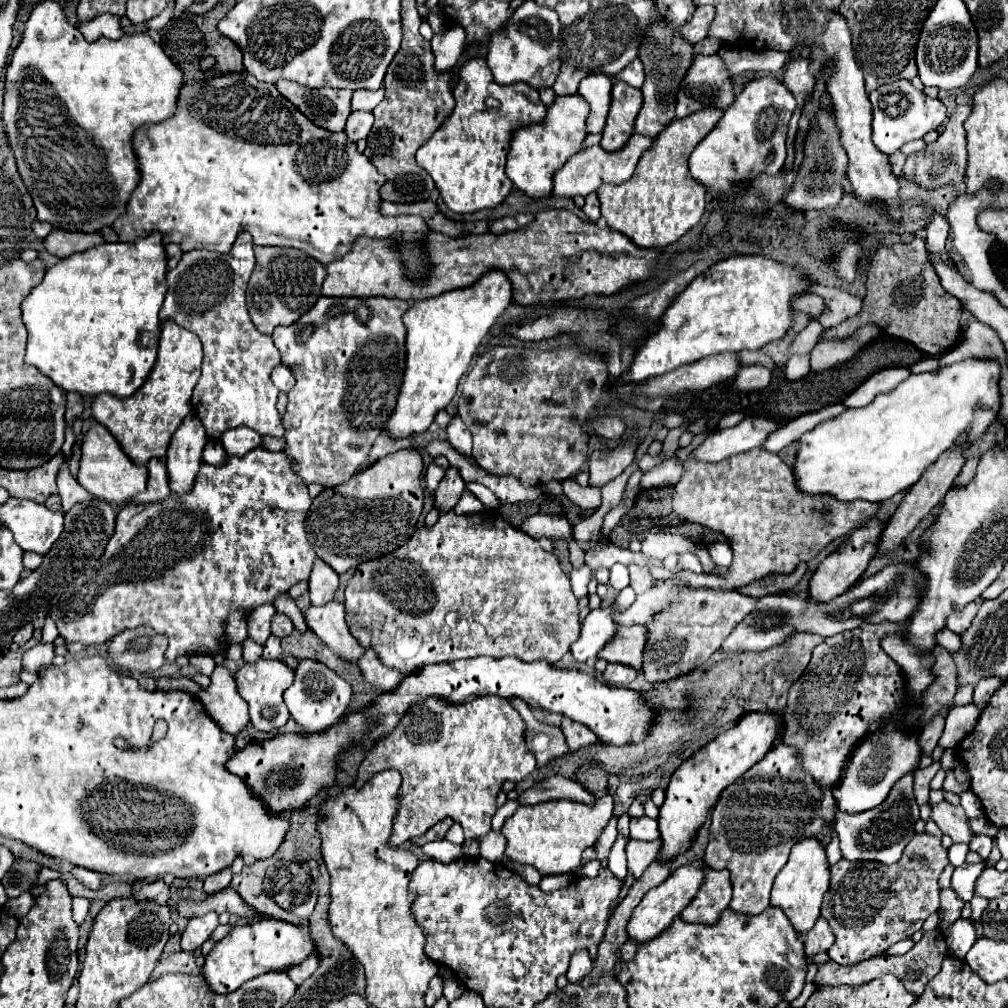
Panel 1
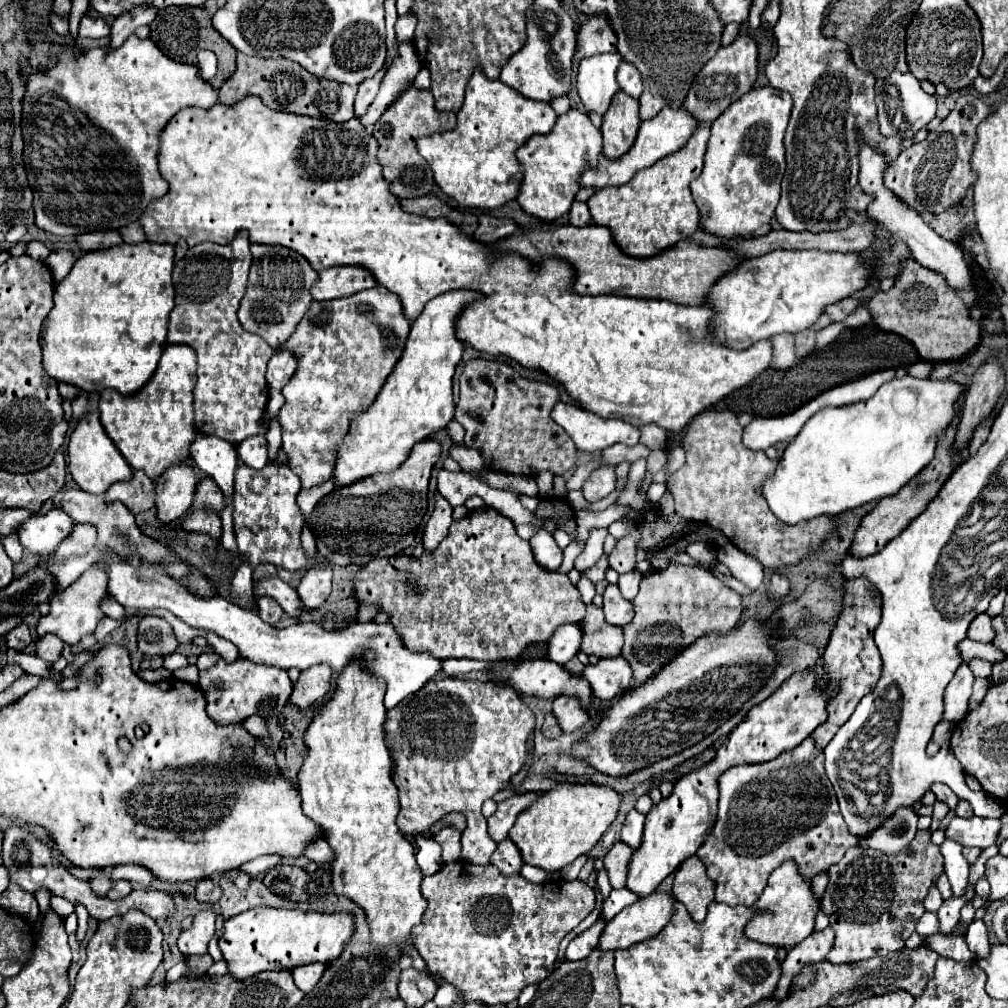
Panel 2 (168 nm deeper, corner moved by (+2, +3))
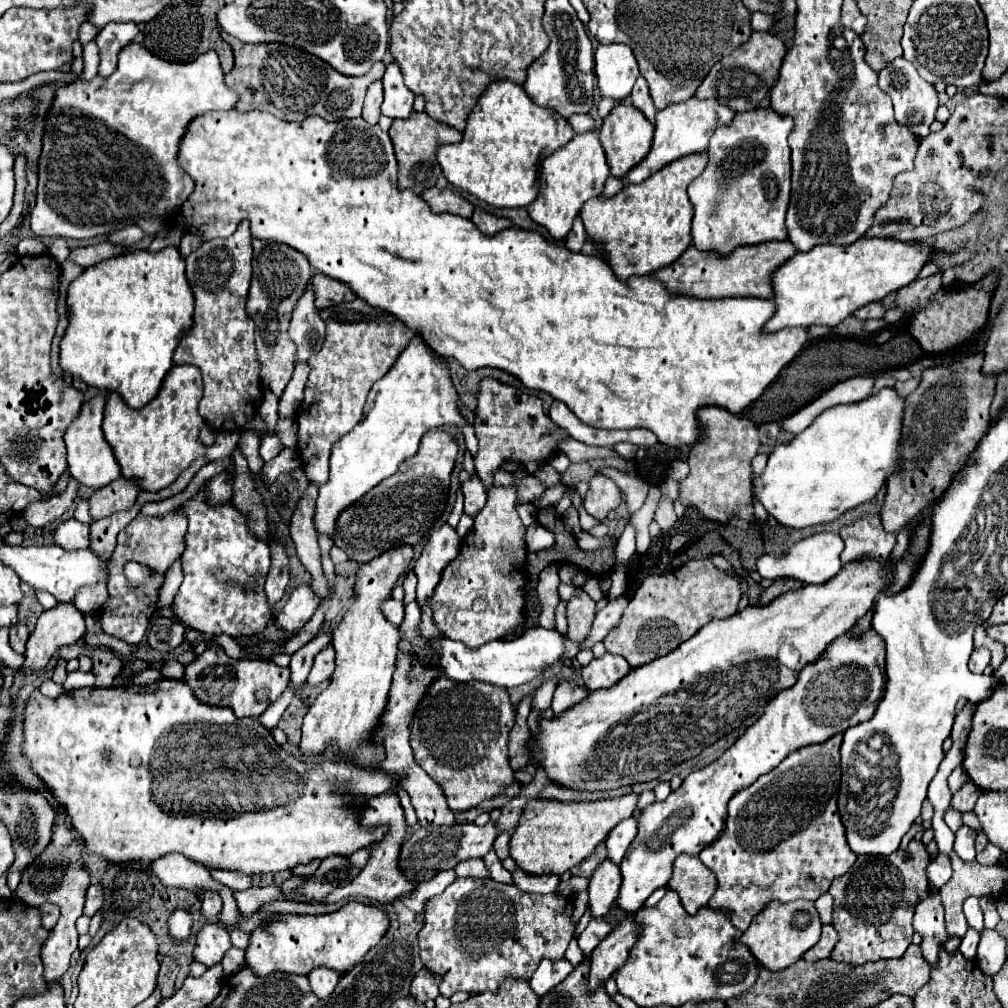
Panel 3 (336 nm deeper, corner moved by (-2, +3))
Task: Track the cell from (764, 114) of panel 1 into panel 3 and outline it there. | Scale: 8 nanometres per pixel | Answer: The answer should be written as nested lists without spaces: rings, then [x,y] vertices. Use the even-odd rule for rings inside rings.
[[[754,109],[754,111],[746,111],[746,113],[738,113],[732,121],[732,125],[716,129],[712,139],[710,139],[710,147],[708,147],[708,165],[702,171],[702,175],[688,187],[688,195],[690,201],[694,205],[694,219],[692,219],[692,245],[702,251],[702,253],[716,253],[720,257],[728,257],[736,247],[742,245],[758,245],[758,243],[766,243],[766,241],[784,241],[788,239],[786,233],[786,211],[788,211],[788,203],[790,203],[790,147],[788,147],[788,133],[792,131],[792,117],[780,117],[778,113],[772,113],[770,109]]]

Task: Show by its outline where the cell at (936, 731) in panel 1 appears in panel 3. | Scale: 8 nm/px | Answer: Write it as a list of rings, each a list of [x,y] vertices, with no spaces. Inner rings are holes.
[[[974,647],[970,655],[970,671],[972,673],[982,673],[984,667],[990,663],[990,651],[986,647]]]

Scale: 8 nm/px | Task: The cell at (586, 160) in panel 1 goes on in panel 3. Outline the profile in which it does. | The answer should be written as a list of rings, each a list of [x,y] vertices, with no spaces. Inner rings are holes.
[[[690,97],[682,103],[674,103],[668,105],[666,109],[658,111],[656,115],[656,131],[654,131],[654,143],[652,149],[648,153],[648,157],[636,165],[626,177],[626,183],[642,183],[644,179],[648,179],[650,175],[654,175],[656,171],[660,171],[662,167],[666,167],[668,163],[684,157],[684,155],[692,155],[692,153],[704,153],[708,149],[708,141],[712,137],[712,133],[718,127],[730,125],[734,119],[736,111],[722,105],[720,101],[714,99],[698,99],[698,97]]]

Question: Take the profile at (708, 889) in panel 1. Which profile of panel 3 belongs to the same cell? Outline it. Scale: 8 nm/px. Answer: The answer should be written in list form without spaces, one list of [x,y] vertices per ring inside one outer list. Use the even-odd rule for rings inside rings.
[[[680,855],[674,861],[674,873],[668,887],[680,895],[680,903],[686,913],[694,915],[714,895],[716,877],[698,857]]]

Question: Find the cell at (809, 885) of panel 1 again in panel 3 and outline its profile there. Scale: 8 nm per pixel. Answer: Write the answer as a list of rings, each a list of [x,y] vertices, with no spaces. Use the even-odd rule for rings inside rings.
[[[796,899],[792,903],[770,903],[754,921],[752,925],[738,937],[738,943],[746,945],[754,959],[770,971],[782,971],[794,961],[798,961],[808,949],[818,943],[820,937],[820,917],[812,901]]]

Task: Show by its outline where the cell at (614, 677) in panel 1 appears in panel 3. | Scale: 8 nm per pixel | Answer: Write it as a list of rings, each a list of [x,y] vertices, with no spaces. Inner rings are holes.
[[[604,653],[600,659],[592,659],[586,667],[582,667],[582,677],[586,689],[596,691],[616,685],[628,671],[630,665],[626,665],[626,659]]]

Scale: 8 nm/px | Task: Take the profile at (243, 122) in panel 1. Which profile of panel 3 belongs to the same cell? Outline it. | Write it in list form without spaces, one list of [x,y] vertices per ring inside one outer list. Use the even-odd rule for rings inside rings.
[[[232,109],[232,111],[210,111],[210,113],[206,113],[206,115],[202,115],[202,117],[196,117],[192,123],[190,123],[190,127],[188,127],[188,131],[186,131],[186,135],[184,135],[184,139],[182,139],[182,145],[180,145],[180,153],[178,153],[178,161],[180,161],[180,167],[196,181],[196,189],[194,189],[194,193],[190,195],[190,199],[182,205],[182,209],[176,213],[176,219],[174,219],[174,223],[178,223],[178,221],[184,221],[186,219],[186,231],[194,231],[194,233],[202,233],[206,239],[212,239],[212,237],[230,237],[234,231],[236,231],[236,227],[240,225],[240,221],[244,221],[244,219],[248,219],[250,221],[250,231],[252,231],[252,237],[258,237],[258,239],[272,239],[272,241],[280,241],[280,243],[286,243],[286,245],[290,245],[290,247],[294,247],[296,251],[300,251],[300,253],[304,253],[306,257],[308,257],[308,261],[310,261],[310,265],[314,267],[314,269],[318,269],[318,271],[322,271],[324,275],[328,275],[328,277],[332,277],[332,279],[338,279],[338,281],[342,281],[344,285],[350,285],[350,289],[354,289],[354,293],[356,293],[356,297],[360,297],[360,299],[364,299],[364,301],[368,301],[374,309],[382,309],[382,311],[386,311],[386,313],[390,313],[390,315],[394,315],[394,317],[398,317],[400,321],[404,321],[406,323],[406,327],[410,327],[410,329],[414,329],[426,343],[428,343],[428,347],[436,353],[436,355],[440,355],[440,357],[444,357],[444,359],[448,359],[448,357],[452,357],[452,359],[456,359],[464,369],[468,369],[468,371],[476,371],[476,369],[482,369],[482,367],[492,367],[492,369],[500,369],[500,371],[506,371],[506,373],[510,373],[510,375],[514,375],[516,379],[520,379],[522,381],[522,385],[524,387],[528,387],[528,389],[532,389],[532,391],[544,391],[544,393],[548,393],[548,395],[552,395],[554,399],[558,399],[558,401],[562,401],[564,405],[568,405],[568,409],[582,421],[582,423],[586,423],[586,425],[592,425],[592,427],[602,427],[602,429],[634,429],[634,427],[642,427],[642,429],[650,429],[656,437],[658,437],[658,441],[660,443],[664,443],[664,445],[668,445],[668,447],[682,447],[682,445],[694,445],[694,441],[698,441],[698,417],[696,417],[696,411],[698,409],[702,409],[702,407],[710,407],[710,405],[718,405],[718,407],[722,407],[722,409],[730,409],[730,413],[742,413],[752,401],[756,401],[762,393],[764,393],[764,389],[778,377],[778,373],[782,371],[782,367],[786,367],[798,353],[800,353],[800,349],[804,347],[804,345],[808,345],[810,343],[810,335],[808,335],[808,329],[806,327],[786,327],[786,329],[780,329],[780,331],[776,331],[776,333],[766,333],[762,327],[766,325],[766,321],[774,315],[774,309],[776,309],[776,305],[770,301],[770,299],[758,299],[758,297],[744,297],[744,299],[738,299],[738,297],[724,297],[724,299],[698,299],[698,297],[690,297],[690,295],[672,295],[656,277],[632,277],[632,279],[628,279],[626,283],[624,281],[620,281],[618,277],[614,277],[614,273],[612,273],[612,269],[610,269],[610,265],[602,259],[602,257],[598,257],[598,255],[584,255],[584,253],[572,253],[572,251],[568,251],[566,247],[558,247],[558,245],[554,245],[554,243],[548,243],[548,241],[544,241],[544,237],[540,237],[536,231],[526,231],[526,229],[520,229],[520,227],[510,227],[510,229],[504,229],[502,233],[496,233],[496,235],[492,235],[492,237],[484,237],[484,233],[480,233],[478,231],[478,227],[470,221],[470,219],[464,219],[464,217],[458,217],[458,215],[452,215],[452,213],[432,213],[430,211],[430,205],[420,197],[420,195],[416,195],[416,193],[406,193],[406,191],[402,191],[402,189],[398,189],[398,163],[396,163],[396,157],[394,157],[394,151],[392,151],[392,141],[390,141],[390,135],[386,133],[386,131],[382,131],[378,125],[368,125],[364,119],[350,119],[350,121],[334,121],[334,123],[330,123],[330,121],[324,121],[322,117],[306,117],[302,123],[288,123],[288,121],[282,121],[282,119],[276,119],[274,115],[270,115],[270,113],[266,113],[266,111],[250,111],[250,113],[238,113],[236,109]]]

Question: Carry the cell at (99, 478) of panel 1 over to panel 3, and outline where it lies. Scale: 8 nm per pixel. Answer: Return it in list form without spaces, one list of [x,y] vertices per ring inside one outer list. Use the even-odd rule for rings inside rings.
[[[102,395],[92,397],[90,401],[86,401],[82,405],[78,417],[68,425],[68,429],[64,433],[66,449],[68,449],[68,471],[70,471],[70,475],[76,481],[80,481],[82,485],[92,487],[92,489],[104,487],[110,481],[114,481],[114,479],[120,477],[120,467],[116,465],[114,453],[112,453],[110,445],[106,443],[104,433],[100,429],[100,425],[102,425],[102,413],[104,413],[104,403],[106,403],[106,397],[102,397]]]

